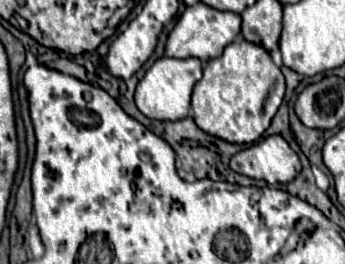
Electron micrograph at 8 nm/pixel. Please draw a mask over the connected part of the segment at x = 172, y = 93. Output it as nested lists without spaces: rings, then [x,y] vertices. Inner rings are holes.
[[[159,58],[139,80],[135,90],[137,108],[151,120],[181,120],[191,110],[191,92],[195,82],[201,80],[201,62],[197,58]]]

